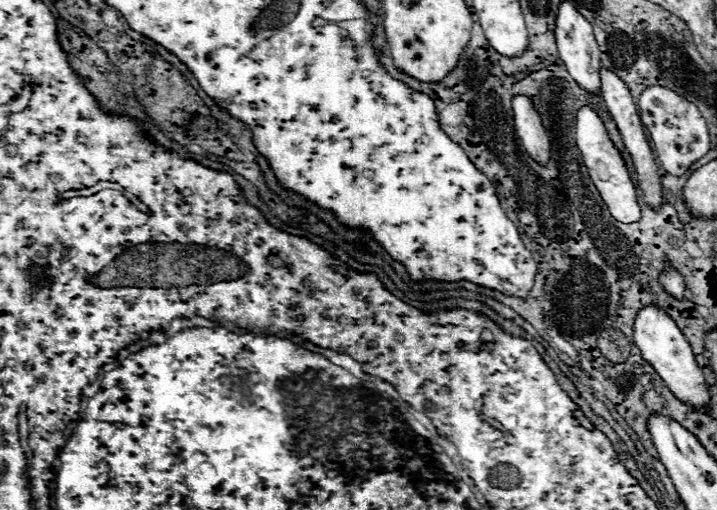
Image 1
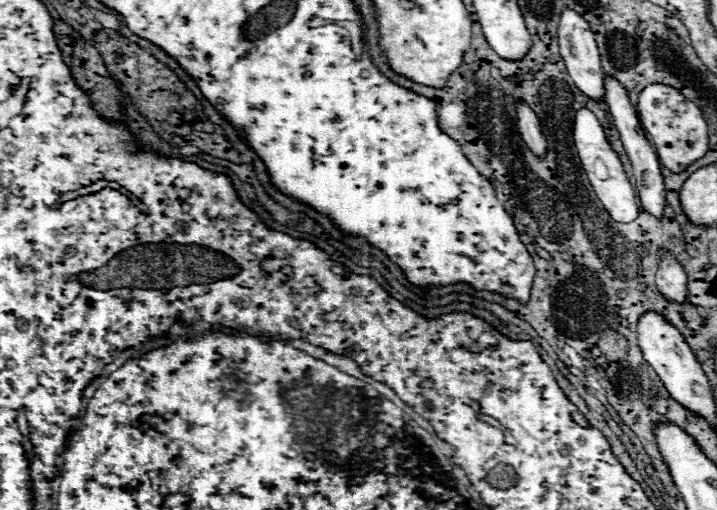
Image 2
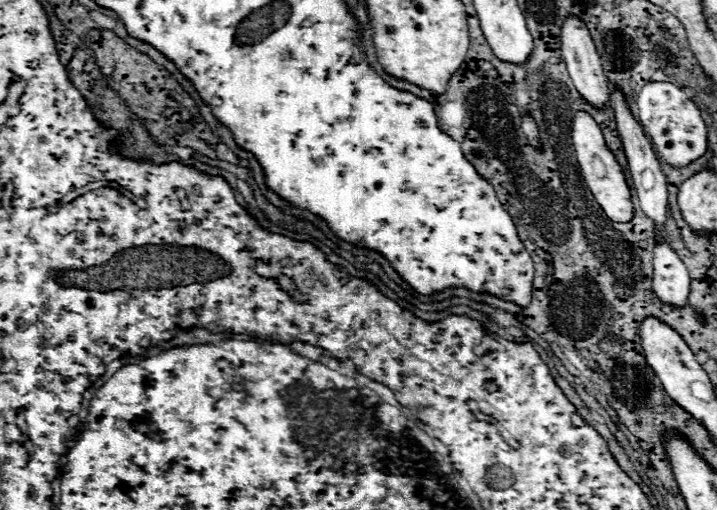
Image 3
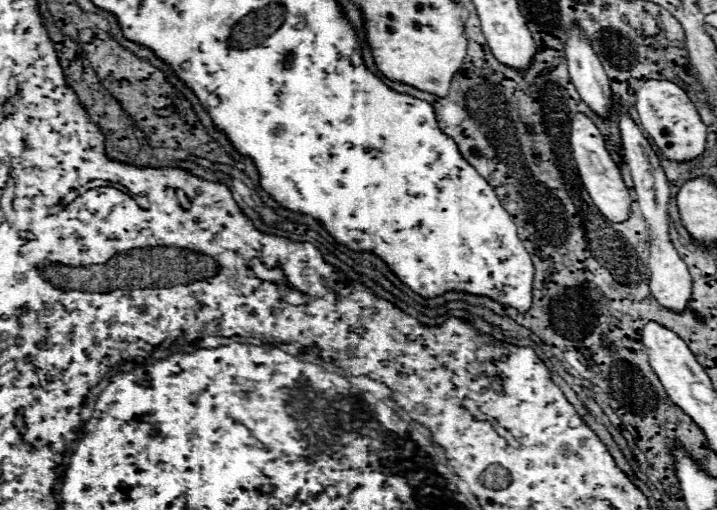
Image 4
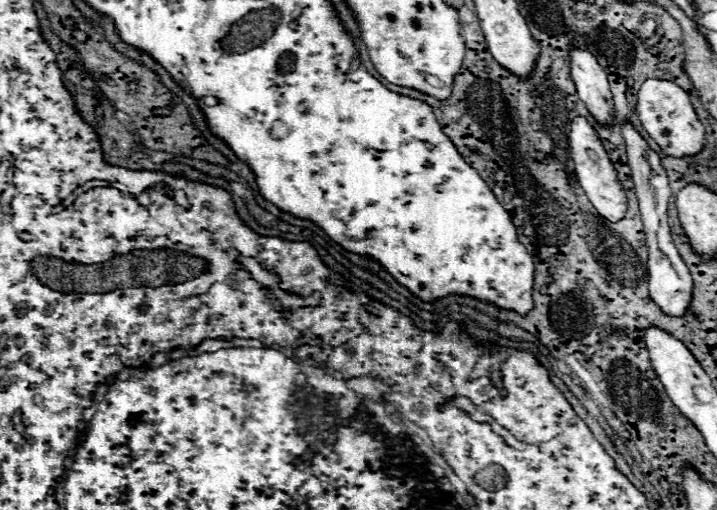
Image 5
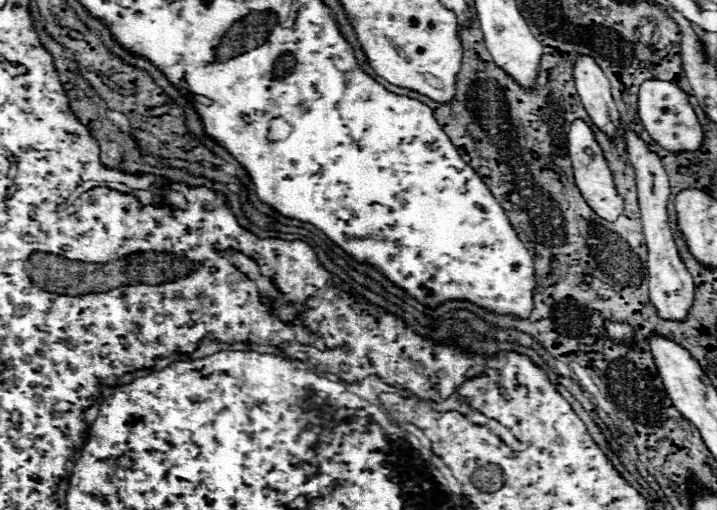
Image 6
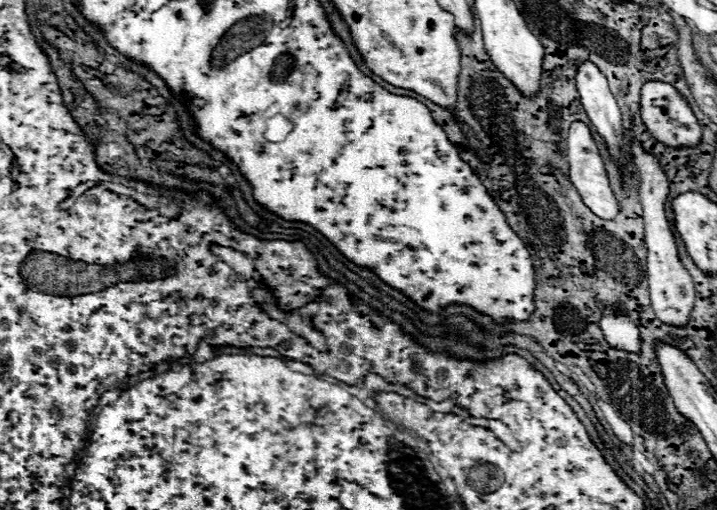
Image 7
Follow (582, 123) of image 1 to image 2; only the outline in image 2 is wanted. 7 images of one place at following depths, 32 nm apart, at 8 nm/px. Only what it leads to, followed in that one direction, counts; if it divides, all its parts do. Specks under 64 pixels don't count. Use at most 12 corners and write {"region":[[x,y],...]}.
{"region":[[586,108],[574,146],[610,218],[638,216],[634,186]]}

